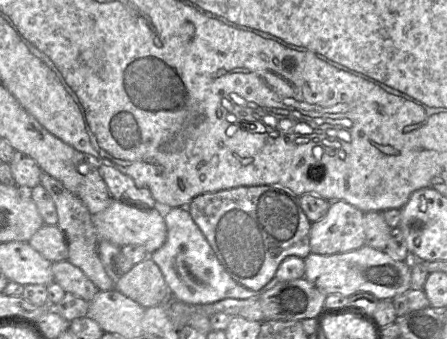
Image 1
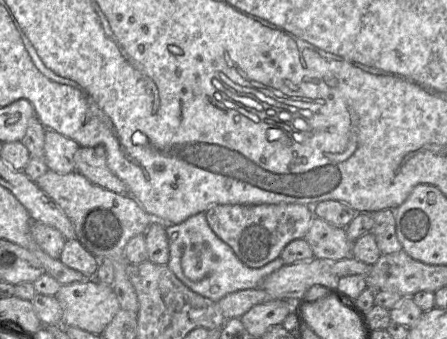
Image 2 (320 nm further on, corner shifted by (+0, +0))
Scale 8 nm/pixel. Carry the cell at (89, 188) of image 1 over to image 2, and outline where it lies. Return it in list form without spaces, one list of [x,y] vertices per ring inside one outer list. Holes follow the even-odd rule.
[[[45,130],[44,160],[49,170],[59,174],[75,172],[74,155],[80,145],[55,130]]]

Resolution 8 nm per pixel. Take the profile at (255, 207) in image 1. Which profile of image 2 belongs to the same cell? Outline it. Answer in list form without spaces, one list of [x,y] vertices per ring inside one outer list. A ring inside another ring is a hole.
[[[304,204],[213,205],[205,211],[212,231],[228,244],[246,266],[260,268],[279,257],[283,248],[293,240],[304,238],[315,217],[313,207]]]

